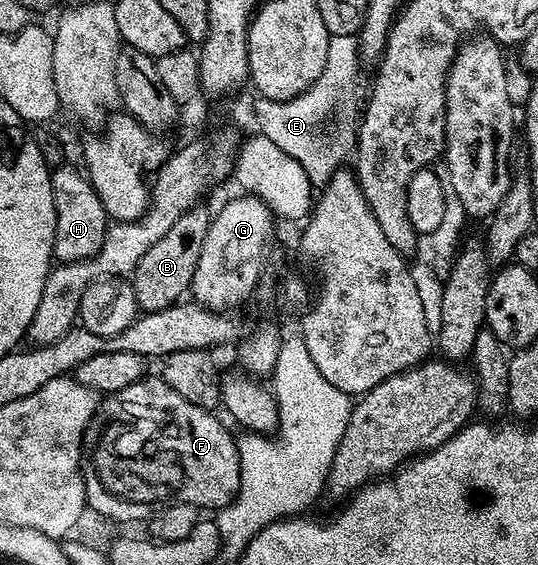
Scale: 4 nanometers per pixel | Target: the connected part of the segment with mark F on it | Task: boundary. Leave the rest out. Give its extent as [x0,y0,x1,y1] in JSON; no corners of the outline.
[83,374,241,524]

